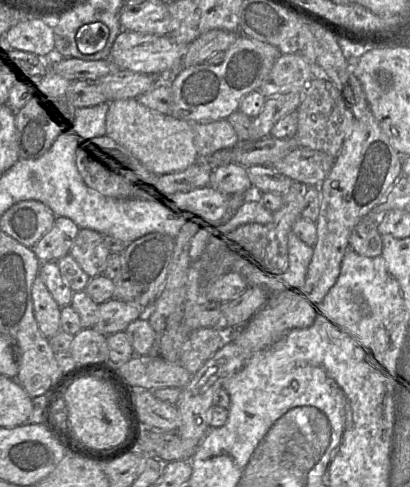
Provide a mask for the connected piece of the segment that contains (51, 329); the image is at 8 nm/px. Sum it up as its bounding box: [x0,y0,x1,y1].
[31,276,61,339]

